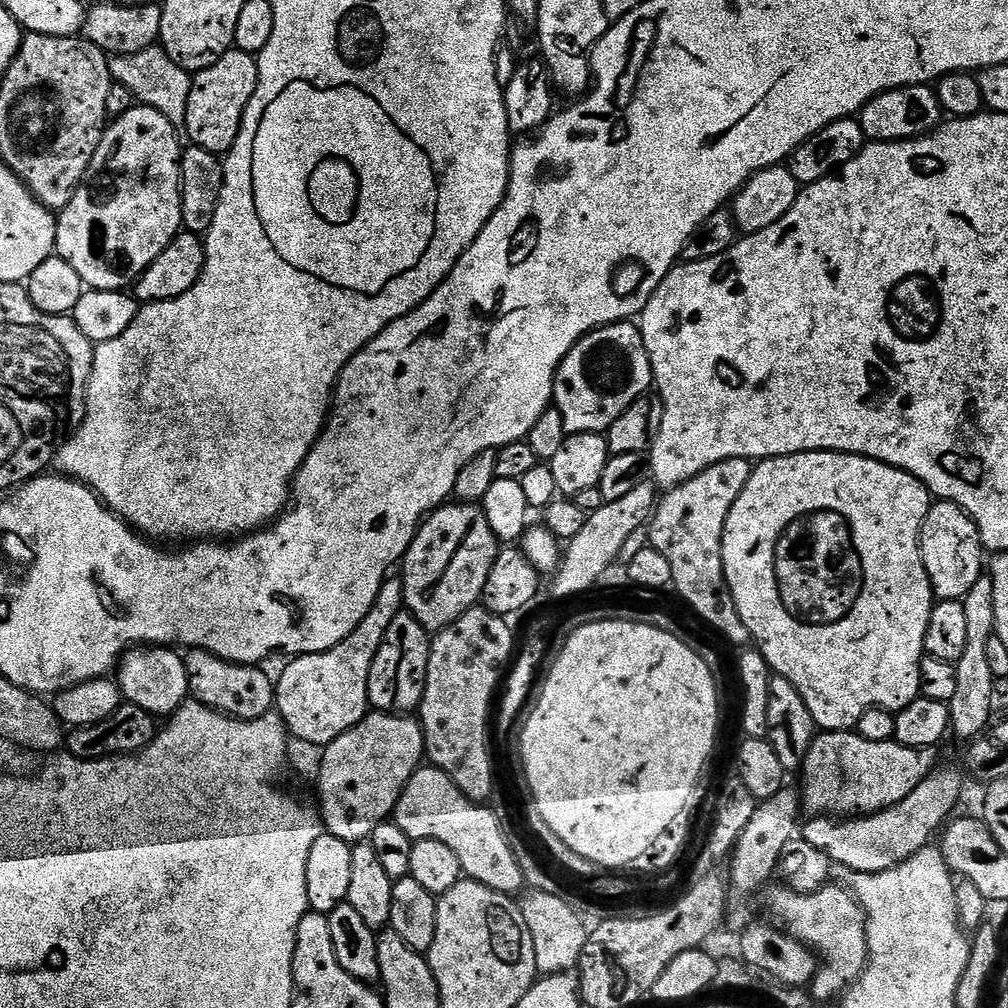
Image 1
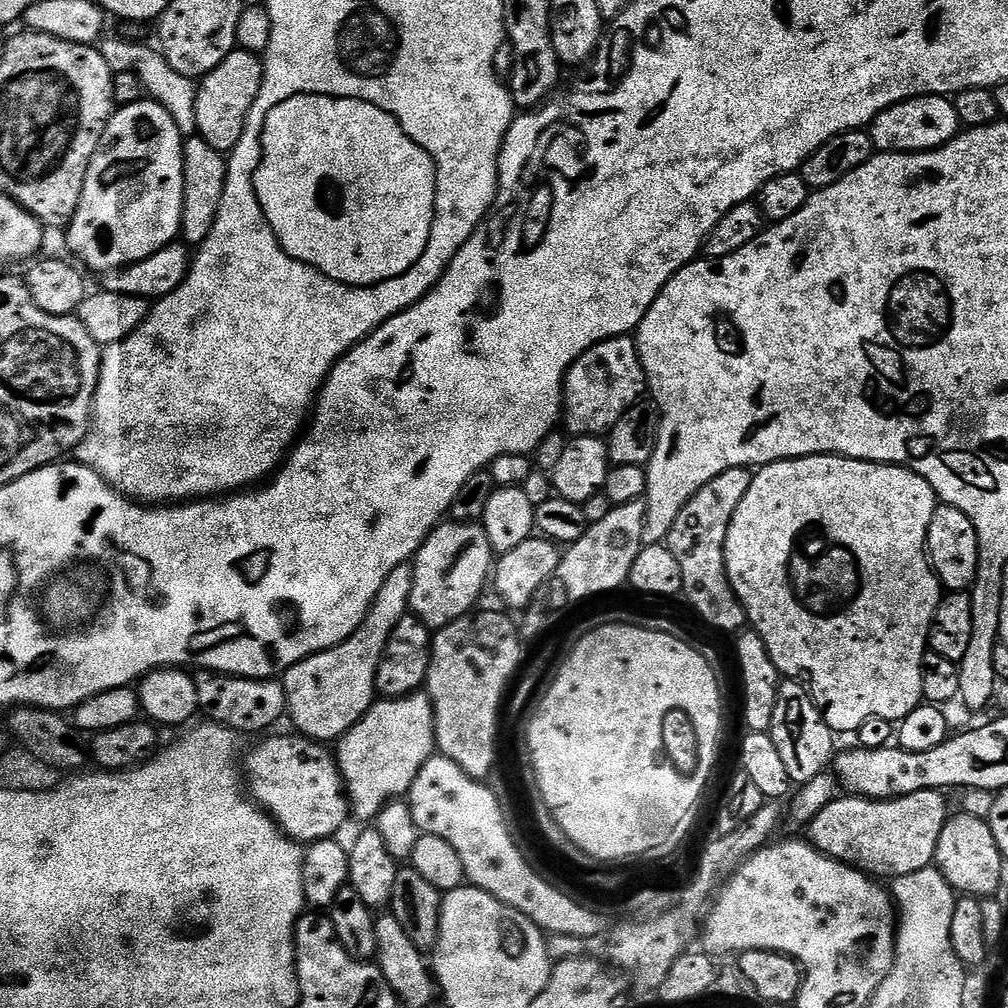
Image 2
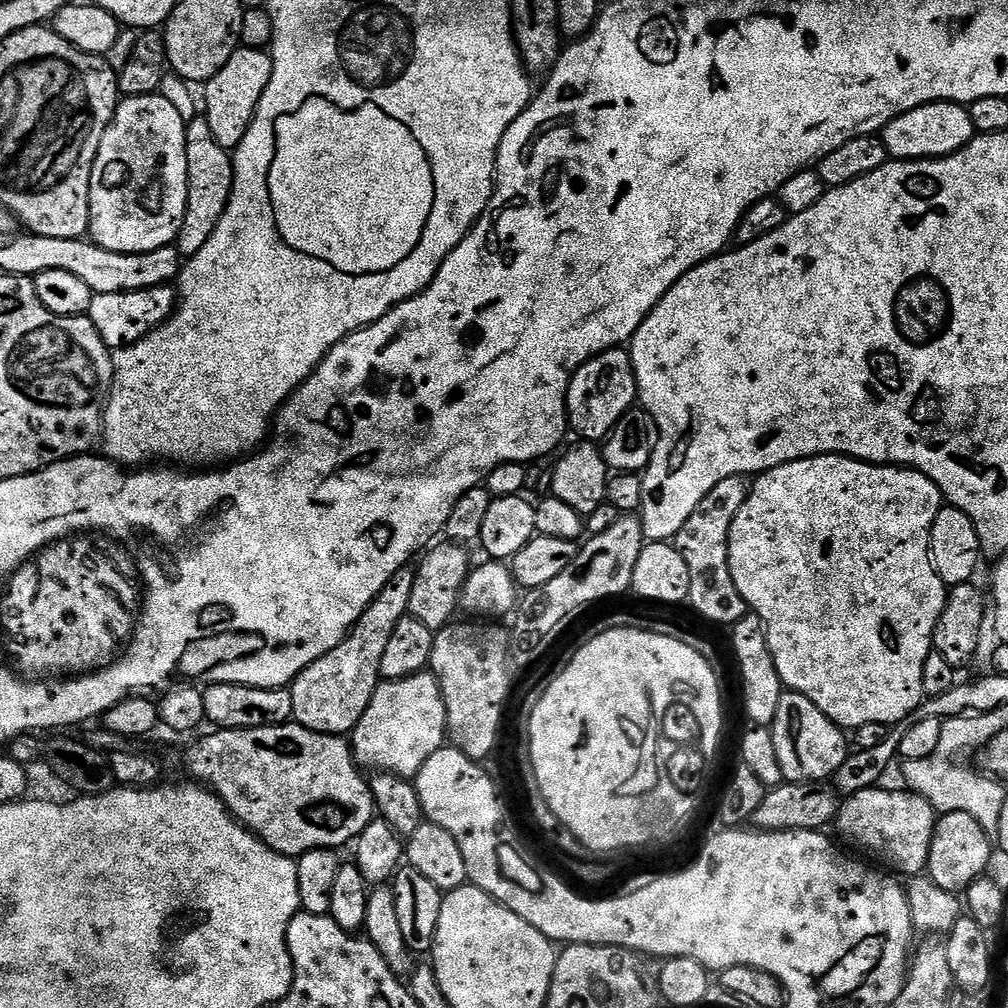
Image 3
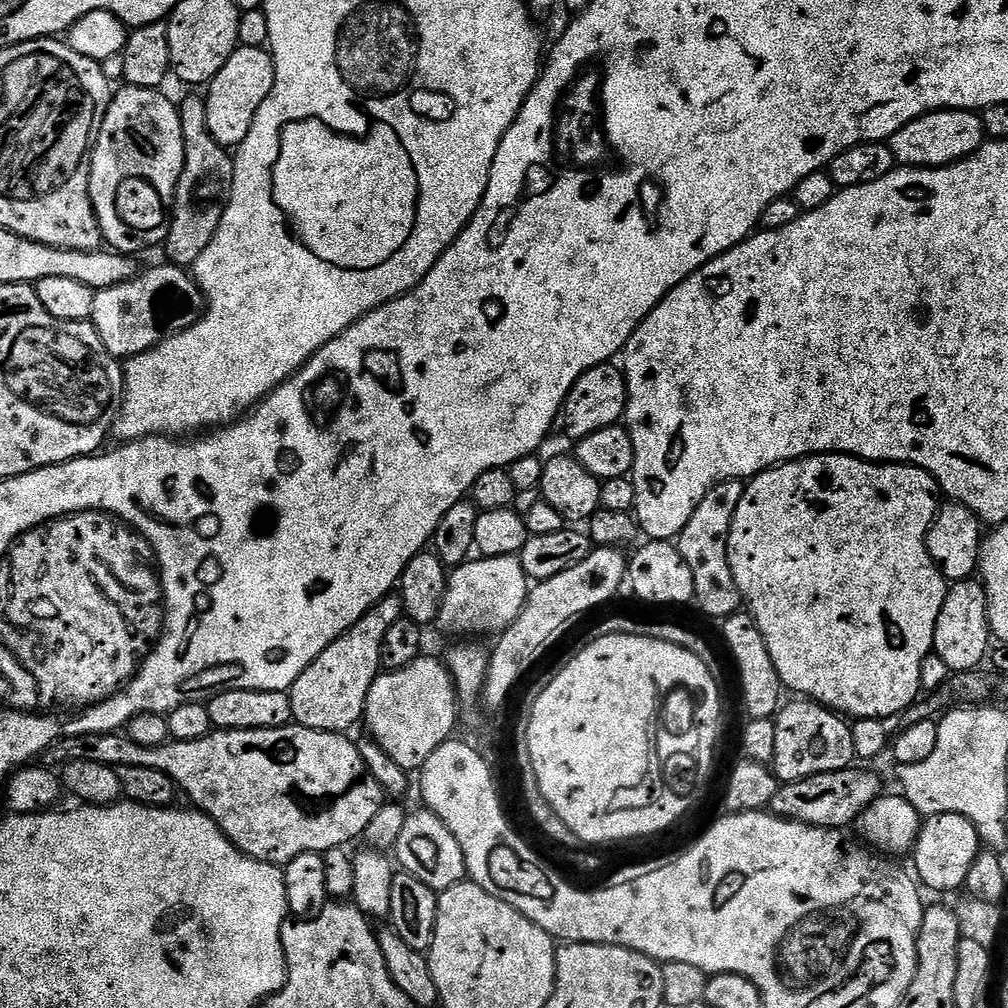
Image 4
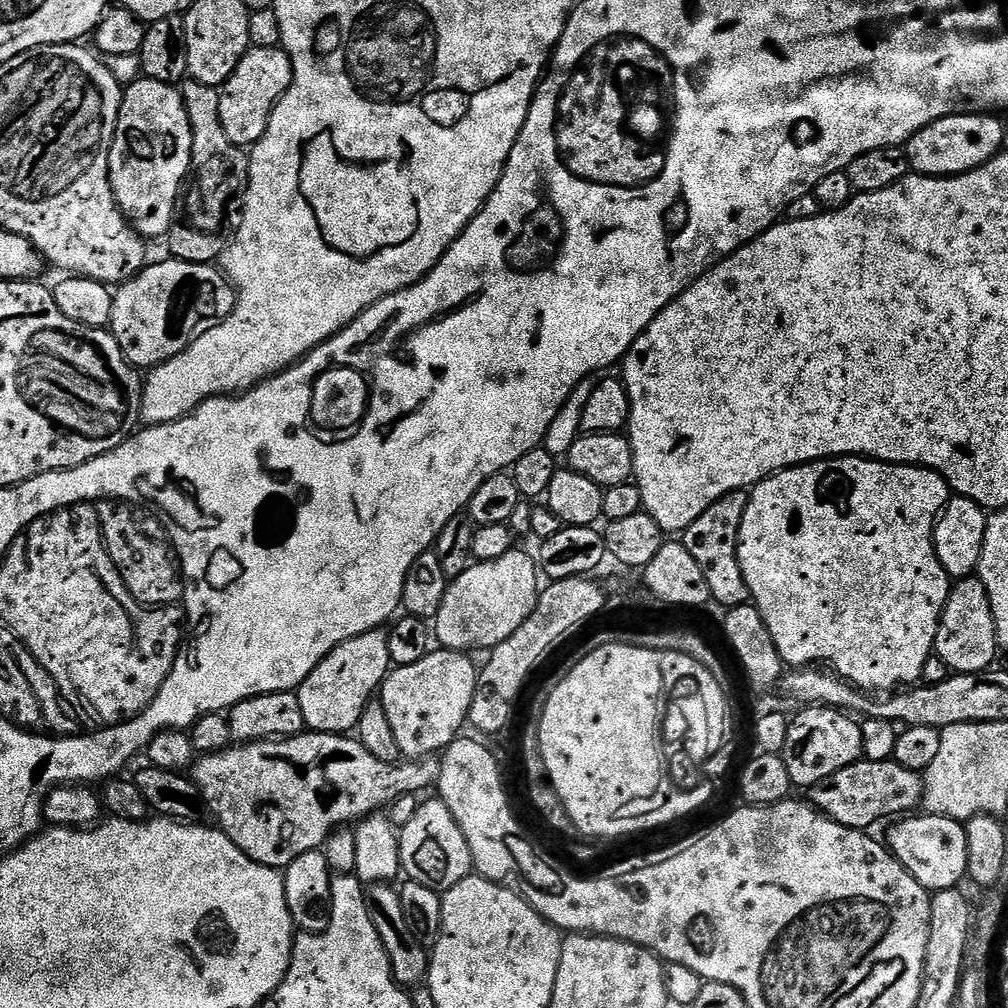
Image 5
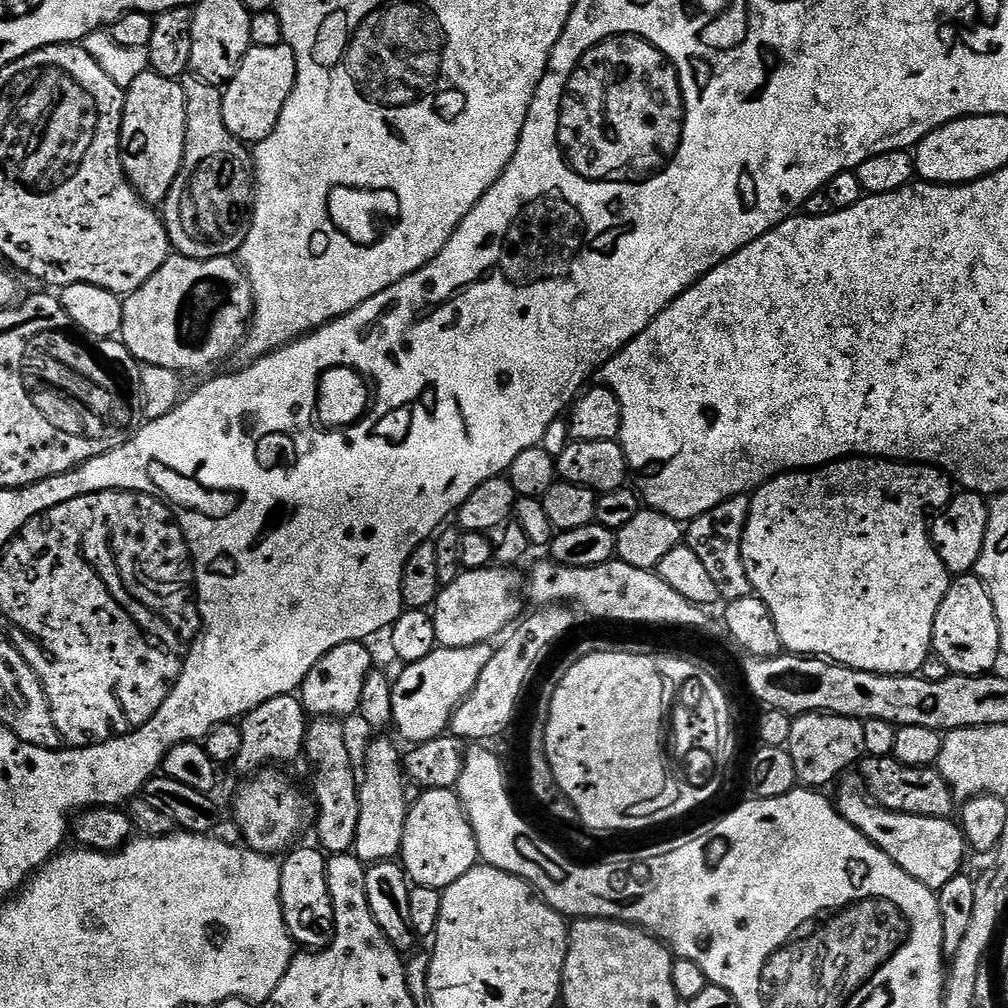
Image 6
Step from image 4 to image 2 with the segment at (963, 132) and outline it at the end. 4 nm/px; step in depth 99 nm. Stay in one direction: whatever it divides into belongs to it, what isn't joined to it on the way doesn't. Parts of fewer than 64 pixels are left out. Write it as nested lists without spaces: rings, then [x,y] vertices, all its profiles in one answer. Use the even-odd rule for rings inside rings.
[[[916,96],[912,100],[903,100],[878,114],[870,125],[872,147],[877,153],[882,152],[929,152],[932,148],[941,148],[946,142],[953,140],[962,125],[956,105],[946,96]]]

